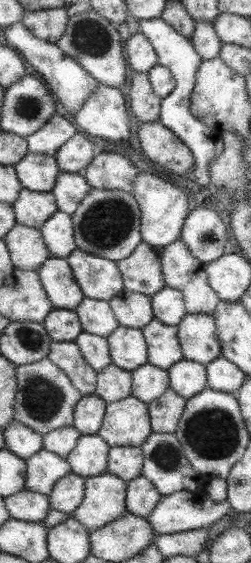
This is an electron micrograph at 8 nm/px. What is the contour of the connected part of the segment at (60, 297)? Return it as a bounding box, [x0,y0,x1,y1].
[40,258,84,310]

